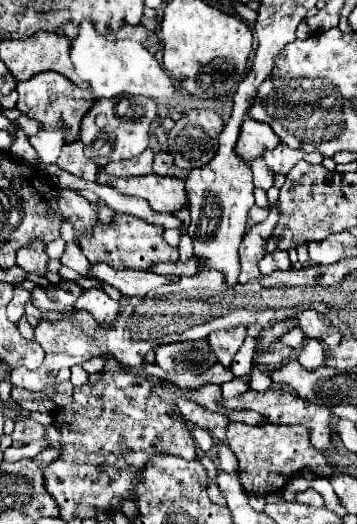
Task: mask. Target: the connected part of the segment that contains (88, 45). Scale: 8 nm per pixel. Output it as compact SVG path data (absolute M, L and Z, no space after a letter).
M90 19L80 21L78 37L72 39L70 59L74 63L76 73L88 83L92 83L92 91L96 99L130 93L130 95L150 97L154 101L164 101L176 93L174 81L168 77L168 73L160 67L160 63L154 59L154 55L148 49L144 49L138 41L130 41L130 39L108 41L96 31L94 21Z

